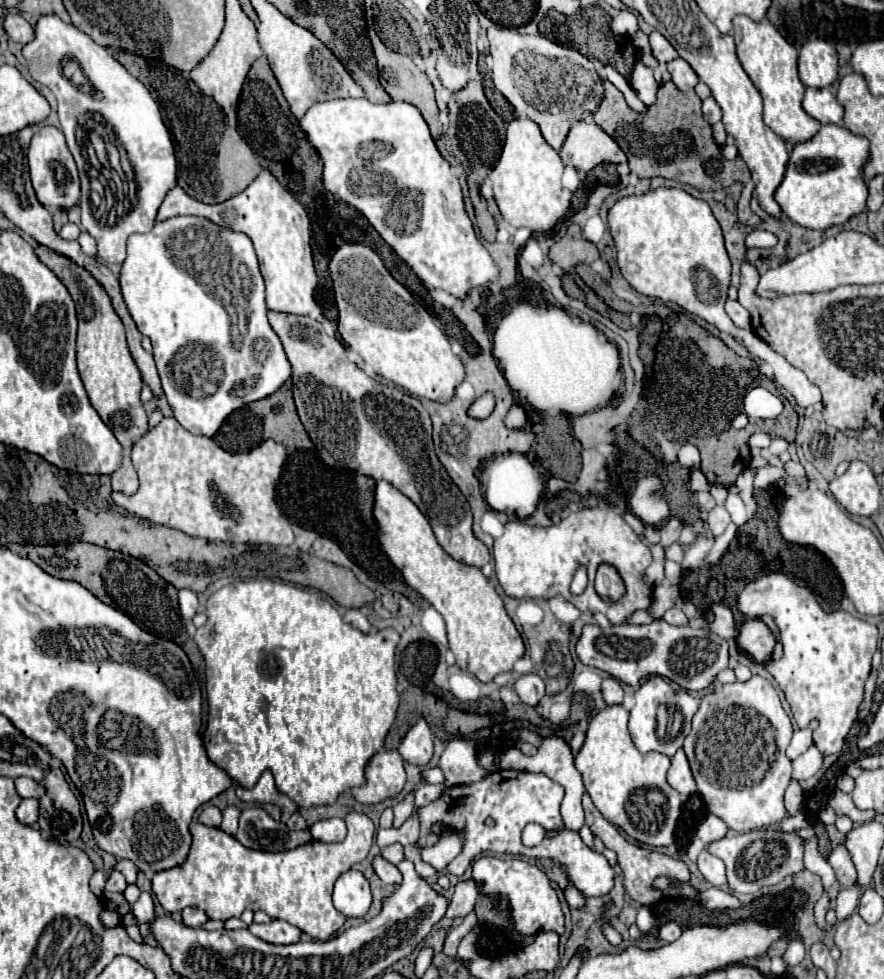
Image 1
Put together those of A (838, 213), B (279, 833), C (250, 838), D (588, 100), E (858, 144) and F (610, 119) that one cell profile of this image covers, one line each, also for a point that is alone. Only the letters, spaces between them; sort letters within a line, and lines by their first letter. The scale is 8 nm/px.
A E
B C
D
F

